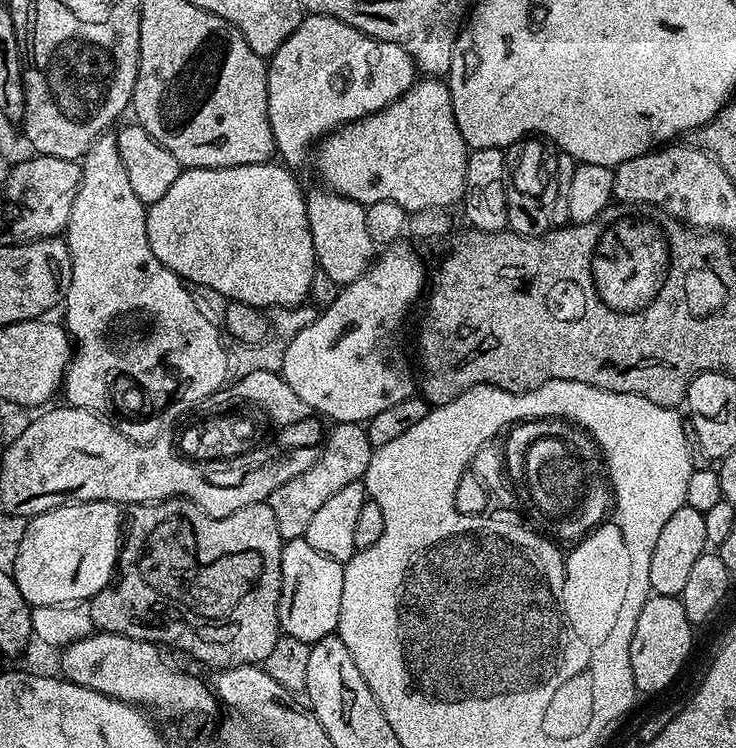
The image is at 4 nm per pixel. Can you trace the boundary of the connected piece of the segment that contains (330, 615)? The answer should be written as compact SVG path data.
M303 538L289 540L282 550L282 578L280 579L280 597L278 598L278 618L283 635L293 636L307 644L333 635L340 626L342 610L342 582L344 581L344 564L334 558L326 558L326 554L318 554L310 542Z

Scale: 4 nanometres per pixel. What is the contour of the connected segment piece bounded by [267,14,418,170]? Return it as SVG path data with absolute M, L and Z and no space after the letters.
M311 14L305 15L294 34L278 46L267 66L270 130L274 134L279 159L292 170L296 170L307 156L309 159L314 145L329 132L382 111L386 105L393 104L399 96L406 94L406 90L410 90L418 79L416 61L402 50L402 46L370 38L362 34L362 30L354 30L354 26L333 16Z

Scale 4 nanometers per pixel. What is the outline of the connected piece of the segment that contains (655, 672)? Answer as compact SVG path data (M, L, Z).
M649 595L648 601L644 603L638 614L638 622L630 638L630 670L634 674L637 693L660 692L675 682L676 675L683 670L684 663L692 652L692 632L694 625L686 618L686 610L677 597Z

